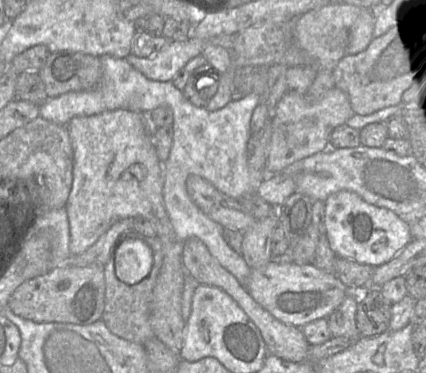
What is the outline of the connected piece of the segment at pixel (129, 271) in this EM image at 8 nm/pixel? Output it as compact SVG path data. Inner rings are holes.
M121 238L114 247L113 257L116 277L128 285L139 283L151 270L151 250L140 239Z

